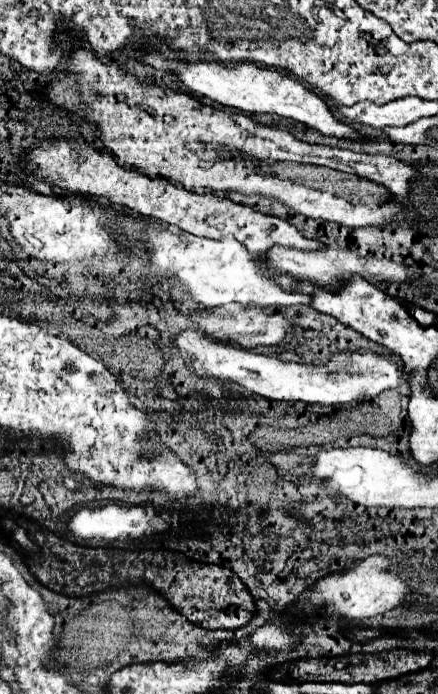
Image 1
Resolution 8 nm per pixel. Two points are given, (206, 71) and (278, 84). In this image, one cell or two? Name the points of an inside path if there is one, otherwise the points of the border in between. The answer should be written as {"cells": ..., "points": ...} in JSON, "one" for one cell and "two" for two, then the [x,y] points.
{"cells":"one","points":[[276,88]]}

